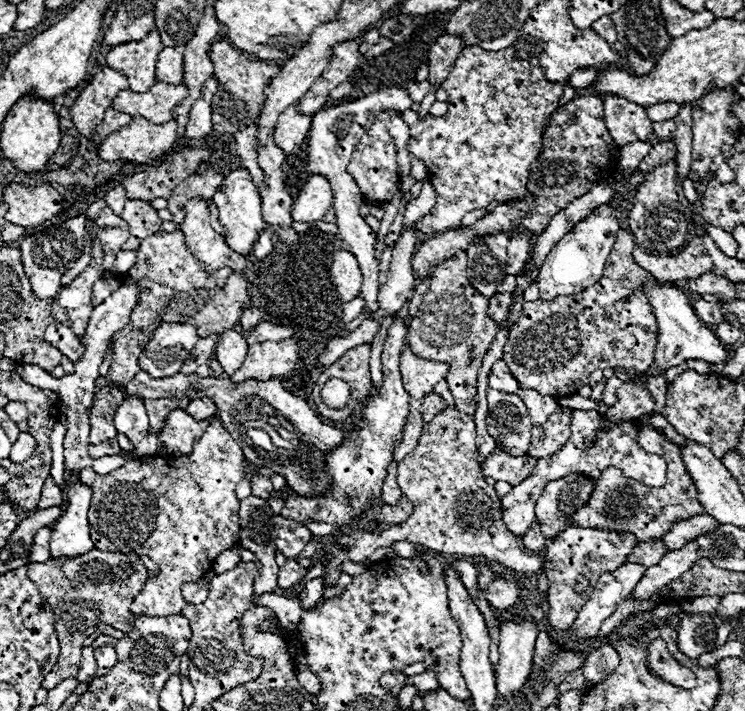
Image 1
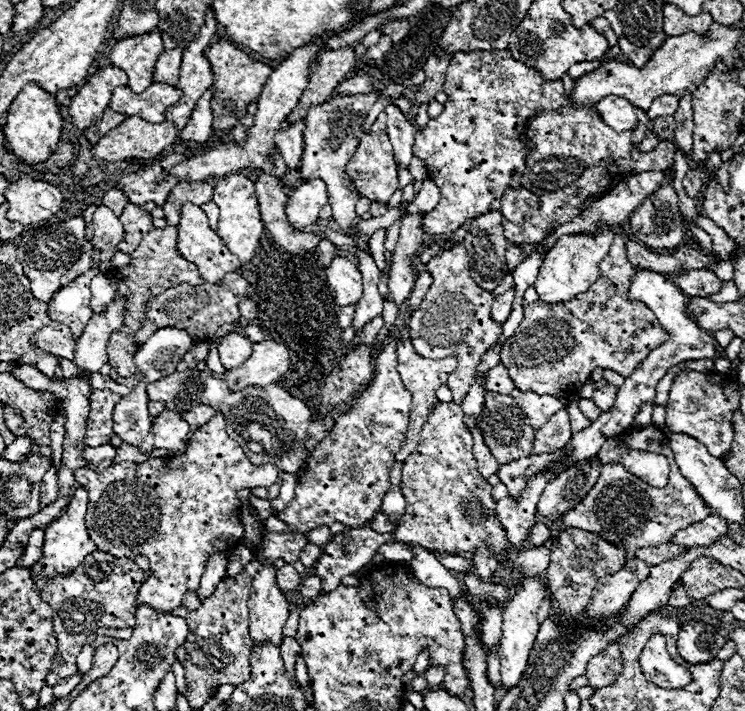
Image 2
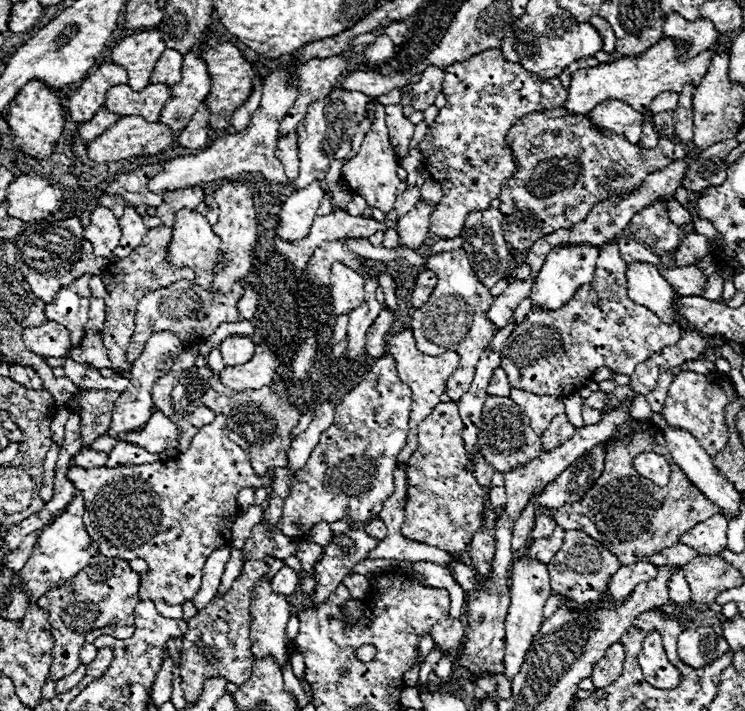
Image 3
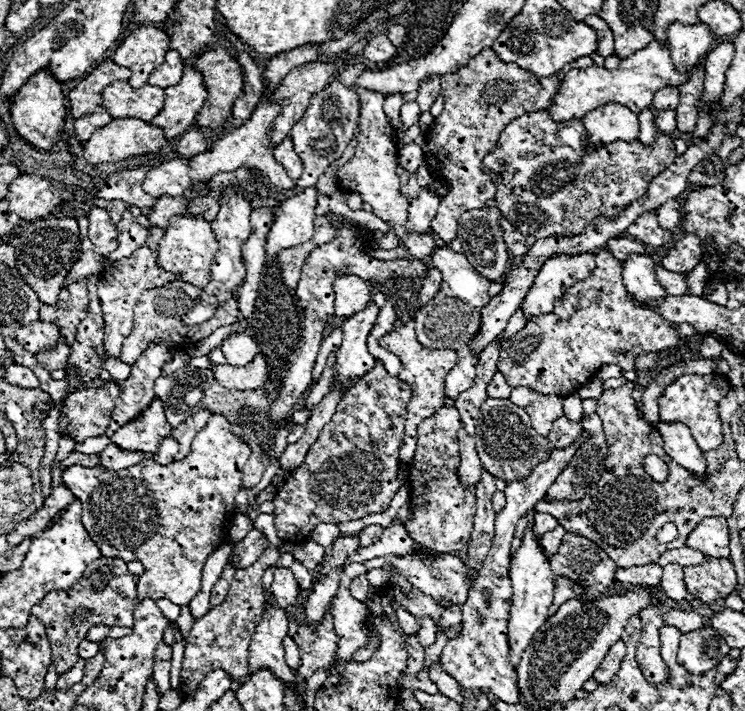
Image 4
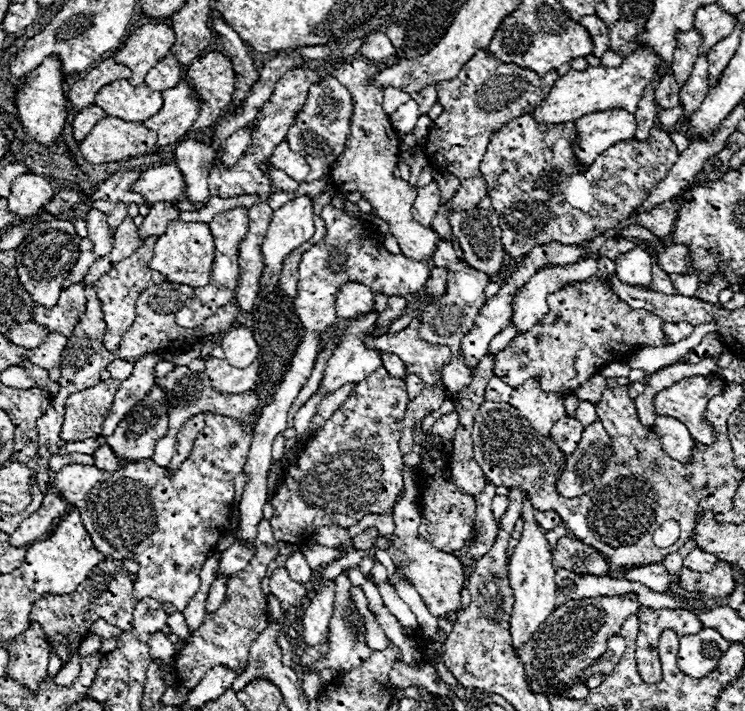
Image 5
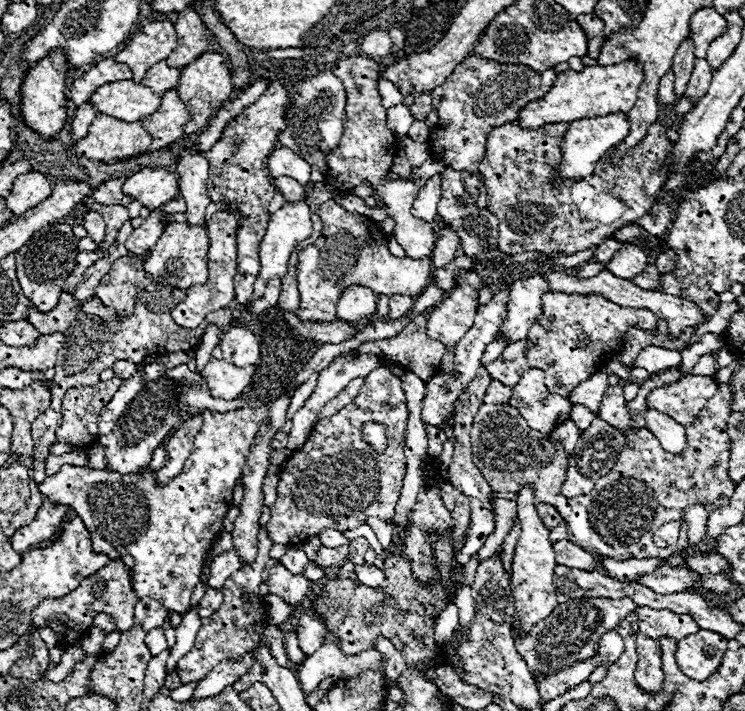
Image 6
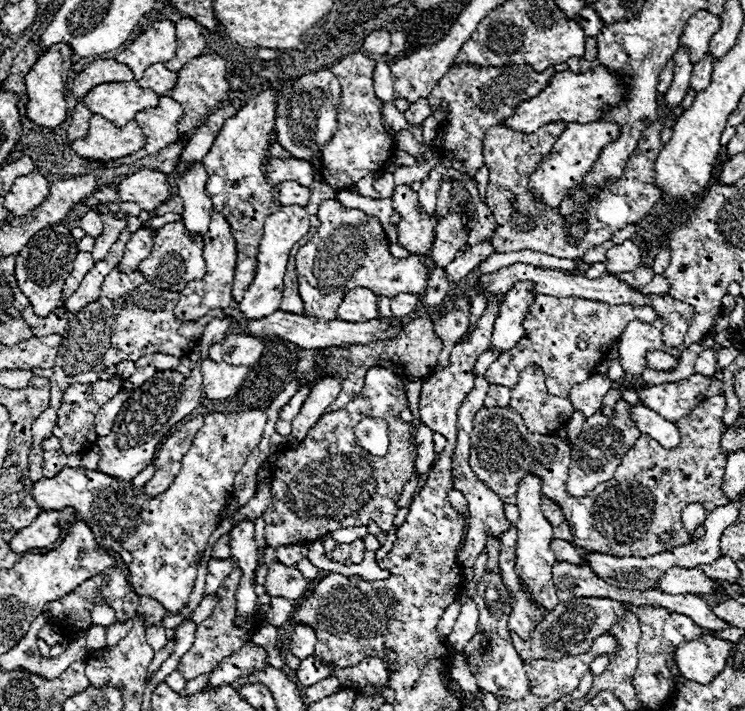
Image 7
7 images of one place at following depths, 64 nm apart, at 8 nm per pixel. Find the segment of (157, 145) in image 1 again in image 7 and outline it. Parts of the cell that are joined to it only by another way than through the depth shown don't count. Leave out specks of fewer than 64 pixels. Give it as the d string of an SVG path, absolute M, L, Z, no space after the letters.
M92 116L88 134L80 140L72 142L72 150L86 158L86 160L114 160L128 154L134 154L142 148L142 128L136 120L130 120L124 128L114 128L108 120L102 120L102 116Z

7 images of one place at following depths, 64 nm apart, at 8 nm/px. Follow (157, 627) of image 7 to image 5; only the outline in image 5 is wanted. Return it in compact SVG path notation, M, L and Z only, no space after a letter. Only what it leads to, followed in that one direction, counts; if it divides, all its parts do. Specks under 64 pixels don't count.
M156 632L150 636L150 654L152 658L164 658L170 660L174 654L174 644L164 636L164 632Z

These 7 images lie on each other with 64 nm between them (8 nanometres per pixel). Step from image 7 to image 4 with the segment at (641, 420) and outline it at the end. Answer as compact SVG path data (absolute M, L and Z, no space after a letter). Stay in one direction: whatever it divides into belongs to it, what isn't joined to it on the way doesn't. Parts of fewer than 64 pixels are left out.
M660 420L656 428L664 440L664 452L672 460L682 464L684 468L690 468L690 472L702 472L702 468L706 466L702 460L702 450L684 424Z

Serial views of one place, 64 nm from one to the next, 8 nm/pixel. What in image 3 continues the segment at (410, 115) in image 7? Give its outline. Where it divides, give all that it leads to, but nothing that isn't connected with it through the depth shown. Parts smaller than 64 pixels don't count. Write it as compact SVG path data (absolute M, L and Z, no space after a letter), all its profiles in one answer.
M428 68L420 82L416 82L408 92L412 94L412 106L416 110L426 110L434 104L434 98L442 92L442 70L440 68Z

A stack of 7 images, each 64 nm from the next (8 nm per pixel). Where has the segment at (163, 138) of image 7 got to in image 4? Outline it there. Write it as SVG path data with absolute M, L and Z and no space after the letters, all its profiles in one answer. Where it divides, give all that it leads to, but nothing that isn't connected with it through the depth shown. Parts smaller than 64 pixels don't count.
M186 62L182 80L176 86L166 88L164 94L164 108L158 112L158 116L154 116L150 124L162 128L166 140L174 140L194 124L194 118L204 106L208 92L202 84L200 72L192 68L192 62Z

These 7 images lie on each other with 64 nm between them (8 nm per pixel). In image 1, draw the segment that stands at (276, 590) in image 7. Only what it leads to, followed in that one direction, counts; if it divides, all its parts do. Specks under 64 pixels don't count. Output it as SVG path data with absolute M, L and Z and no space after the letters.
M286 560L286 564L278 572L278 586L282 590L290 590L294 584L298 584L306 576L306 572L308 570L300 568L296 560Z

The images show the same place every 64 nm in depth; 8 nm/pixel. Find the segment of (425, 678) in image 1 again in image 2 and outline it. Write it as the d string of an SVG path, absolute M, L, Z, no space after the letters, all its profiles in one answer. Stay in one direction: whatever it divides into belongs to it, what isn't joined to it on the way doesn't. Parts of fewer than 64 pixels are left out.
M436 666L436 668L428 668L428 674L426 674L426 678L428 678L428 686L430 686L430 688L440 686L440 682L444 680L444 676L446 676L446 668L440 668L440 666Z

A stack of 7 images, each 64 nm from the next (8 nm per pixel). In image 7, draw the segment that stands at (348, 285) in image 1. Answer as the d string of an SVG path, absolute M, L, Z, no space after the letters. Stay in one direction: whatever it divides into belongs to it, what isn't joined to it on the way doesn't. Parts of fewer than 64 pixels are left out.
M354 288L346 294L338 308L338 318L344 322L368 322L378 318L378 296L368 288Z

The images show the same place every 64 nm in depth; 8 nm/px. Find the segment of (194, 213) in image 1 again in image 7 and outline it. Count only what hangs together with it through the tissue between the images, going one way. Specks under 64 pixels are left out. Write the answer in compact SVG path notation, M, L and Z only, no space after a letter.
M170 222L156 230L152 252L148 254L146 260L138 264L138 270L142 272L146 282L150 282L152 286L162 288L162 290L180 292L190 280L202 280L202 276L206 274L202 248L204 248L204 242L202 240L192 242L182 222Z

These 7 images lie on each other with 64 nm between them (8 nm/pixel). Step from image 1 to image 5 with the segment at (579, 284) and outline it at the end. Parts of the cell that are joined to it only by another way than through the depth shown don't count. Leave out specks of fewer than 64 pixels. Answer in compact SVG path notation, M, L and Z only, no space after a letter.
M582 258L578 260L576 264L568 264L568 266L546 266L542 268L536 276L532 276L514 296L514 312L512 312L512 322L518 330L518 334L524 334L528 332L546 312L548 312L548 304L546 304L546 296L552 294L554 290L560 290L560 288L566 288L566 284L570 282L582 282L582 280L588 280L590 276L594 276L598 272L598 262L594 258Z

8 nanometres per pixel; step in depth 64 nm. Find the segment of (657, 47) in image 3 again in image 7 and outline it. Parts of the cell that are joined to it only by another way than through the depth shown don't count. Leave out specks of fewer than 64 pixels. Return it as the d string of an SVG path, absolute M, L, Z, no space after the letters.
M598 66L586 74L574 74L570 70L568 72L556 72L550 78L548 86L538 96L526 100L524 104L518 104L514 108L514 114L510 118L502 120L500 124L506 128L524 132L524 134L532 134L540 126L550 124L550 122L558 122L558 120L562 120L566 124L568 122L580 122L580 124L594 122L594 120L598 120L598 116L604 108L616 106L622 100L622 94L624 94L622 82L618 80L618 76L608 72L604 66Z

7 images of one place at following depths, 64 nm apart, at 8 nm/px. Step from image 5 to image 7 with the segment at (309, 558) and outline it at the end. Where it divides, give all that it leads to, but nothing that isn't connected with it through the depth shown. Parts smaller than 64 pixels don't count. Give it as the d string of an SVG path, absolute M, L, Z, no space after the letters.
M338 544L332 552L326 552L326 558L333 562L344 563L350 557L350 544Z

